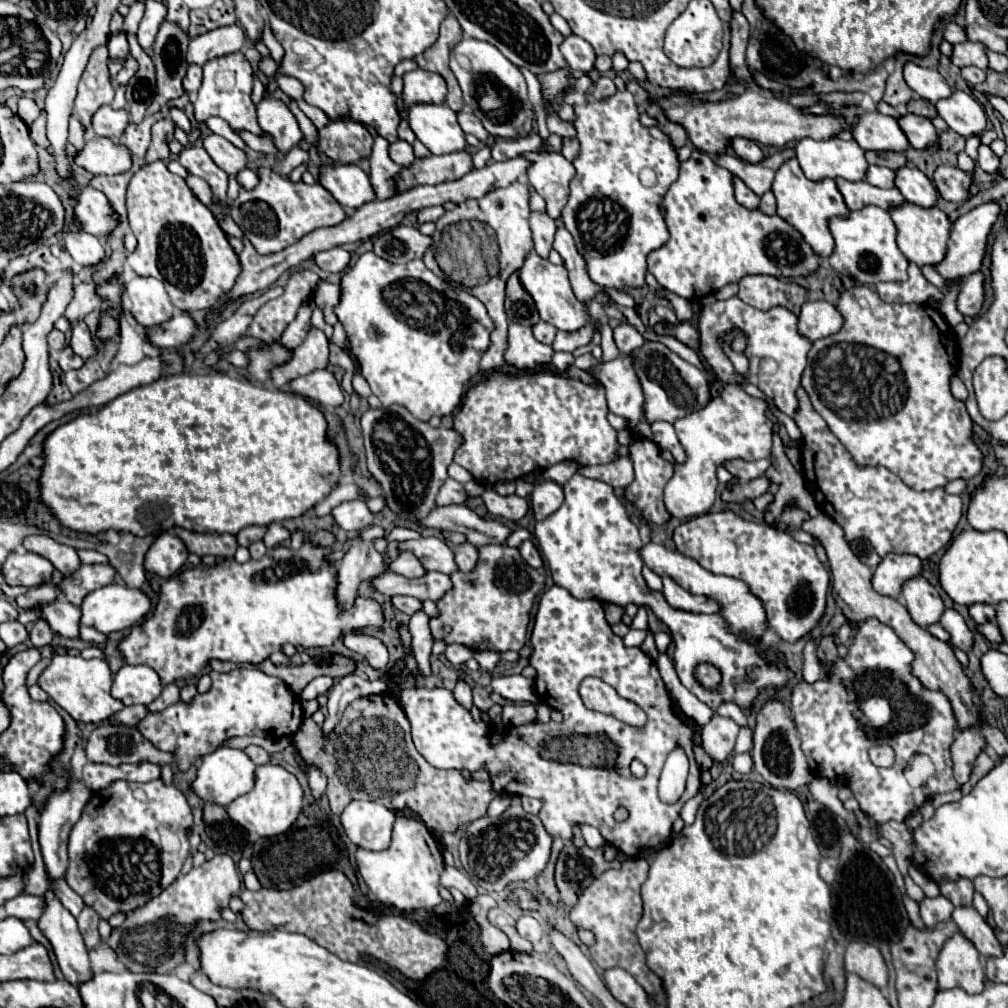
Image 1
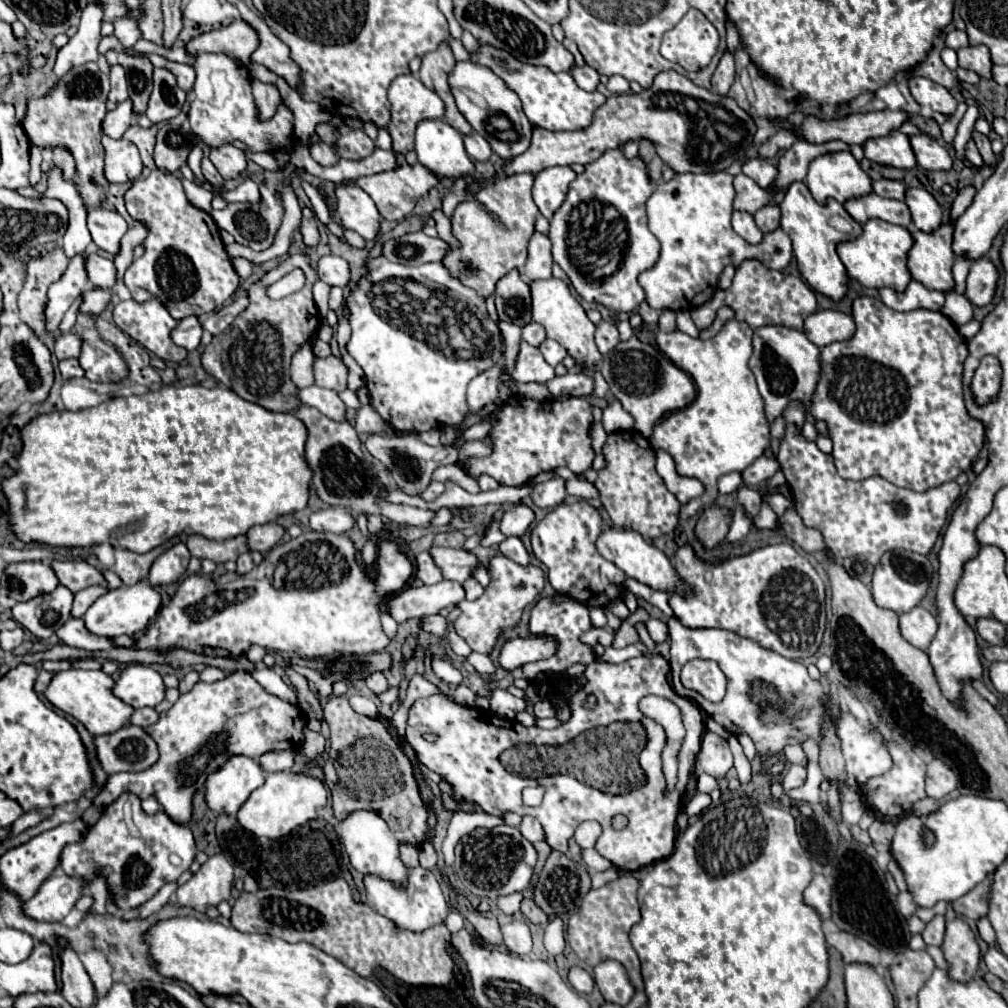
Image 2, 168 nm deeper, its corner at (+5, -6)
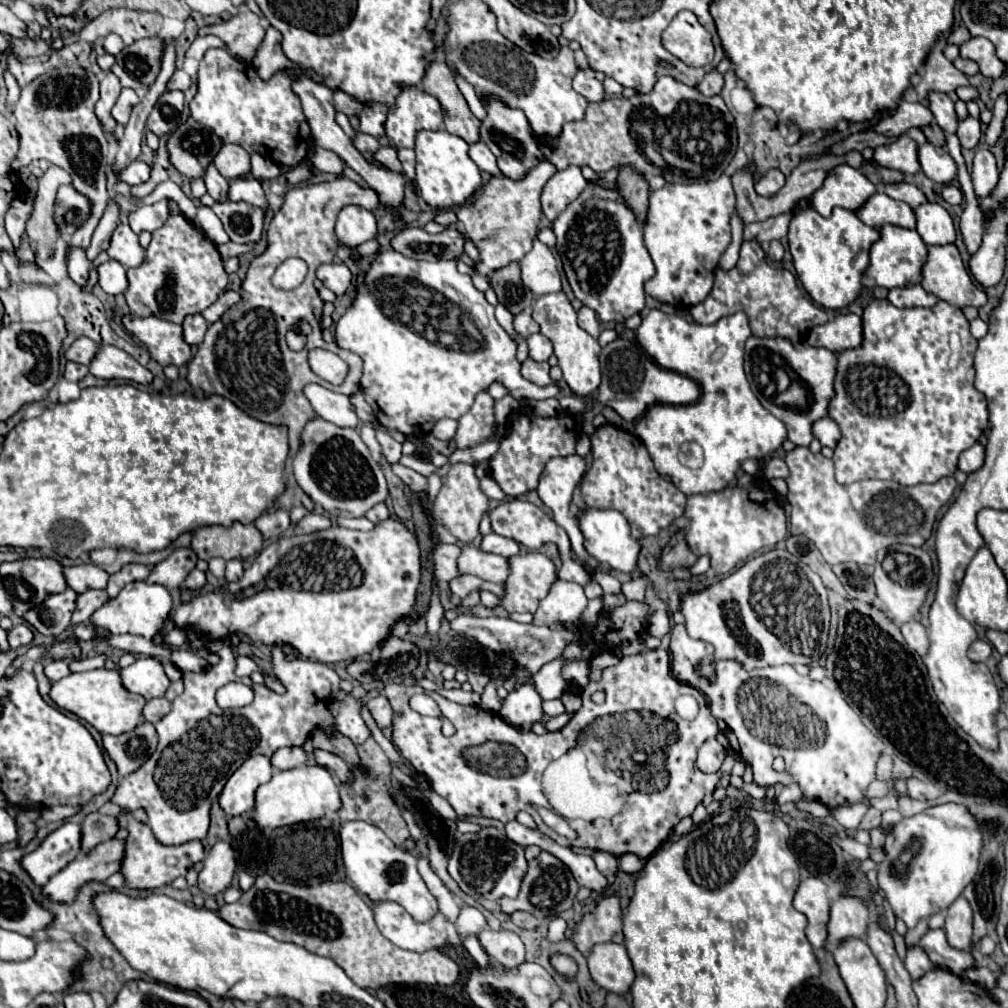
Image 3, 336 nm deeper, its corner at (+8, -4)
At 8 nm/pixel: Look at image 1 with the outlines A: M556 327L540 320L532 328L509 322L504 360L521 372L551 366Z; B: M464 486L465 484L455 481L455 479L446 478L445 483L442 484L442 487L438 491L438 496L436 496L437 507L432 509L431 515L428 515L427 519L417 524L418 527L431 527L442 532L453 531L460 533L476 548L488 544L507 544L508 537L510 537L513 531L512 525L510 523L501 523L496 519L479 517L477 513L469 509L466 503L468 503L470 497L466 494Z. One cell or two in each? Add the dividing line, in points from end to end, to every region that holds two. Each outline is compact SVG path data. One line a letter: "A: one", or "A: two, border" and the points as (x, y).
A: two, border (531, 328), (535, 338), (540, 342), (551, 345)
B: two, border (437, 506), (451, 505), (465, 506)

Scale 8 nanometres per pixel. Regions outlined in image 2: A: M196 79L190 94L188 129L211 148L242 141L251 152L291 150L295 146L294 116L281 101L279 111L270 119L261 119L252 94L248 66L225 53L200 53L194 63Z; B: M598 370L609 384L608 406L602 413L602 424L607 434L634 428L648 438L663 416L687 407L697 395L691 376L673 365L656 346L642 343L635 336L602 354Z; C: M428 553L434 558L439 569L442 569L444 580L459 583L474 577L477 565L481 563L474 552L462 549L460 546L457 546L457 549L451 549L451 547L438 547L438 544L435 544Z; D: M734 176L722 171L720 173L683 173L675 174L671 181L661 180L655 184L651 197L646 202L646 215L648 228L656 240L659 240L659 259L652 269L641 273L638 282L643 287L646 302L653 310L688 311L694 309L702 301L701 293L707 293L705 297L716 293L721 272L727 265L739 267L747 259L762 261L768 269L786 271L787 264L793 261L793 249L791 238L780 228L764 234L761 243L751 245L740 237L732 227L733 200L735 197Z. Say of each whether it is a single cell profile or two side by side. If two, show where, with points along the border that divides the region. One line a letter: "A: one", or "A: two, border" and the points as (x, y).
A: one
B: two, border (609, 397), (613, 397), (631, 418), (633, 427)
C: one
D: one

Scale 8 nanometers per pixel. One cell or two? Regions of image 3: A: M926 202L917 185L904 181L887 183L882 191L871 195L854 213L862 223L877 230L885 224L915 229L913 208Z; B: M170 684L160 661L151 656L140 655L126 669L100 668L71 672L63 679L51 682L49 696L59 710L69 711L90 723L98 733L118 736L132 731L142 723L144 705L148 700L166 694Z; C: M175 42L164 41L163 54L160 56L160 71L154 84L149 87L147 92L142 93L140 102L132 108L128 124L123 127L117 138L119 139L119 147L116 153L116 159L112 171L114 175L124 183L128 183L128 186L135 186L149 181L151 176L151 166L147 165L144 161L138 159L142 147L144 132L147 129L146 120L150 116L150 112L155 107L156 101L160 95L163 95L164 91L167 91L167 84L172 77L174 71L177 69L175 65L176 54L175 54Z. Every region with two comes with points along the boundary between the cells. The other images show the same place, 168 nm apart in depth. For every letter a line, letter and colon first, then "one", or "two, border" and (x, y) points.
A: two, border (882, 190), (885, 194), (905, 202), (912, 208)
B: two, border (119, 669), (118, 674), (121, 683), (130, 692), (139, 694), (146, 701)
C: two, border (137, 158), (121, 169), (113, 167)

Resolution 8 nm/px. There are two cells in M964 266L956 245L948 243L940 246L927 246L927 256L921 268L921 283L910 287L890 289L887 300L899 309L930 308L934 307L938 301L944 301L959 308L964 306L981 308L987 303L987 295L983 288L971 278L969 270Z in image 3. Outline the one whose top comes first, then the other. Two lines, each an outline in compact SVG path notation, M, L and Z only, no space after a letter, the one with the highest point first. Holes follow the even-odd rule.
M948 243L940 246L927 246L927 256L922 264L922 279L919 285L922 285L928 293L936 295L941 301L950 303L952 306L981 308L987 303L987 295L983 288L971 278L969 270L964 266L956 245Z
M916 284L910 287L894 288L888 291L887 300L894 307L903 308L930 308L941 301L936 295L928 293L922 285Z

